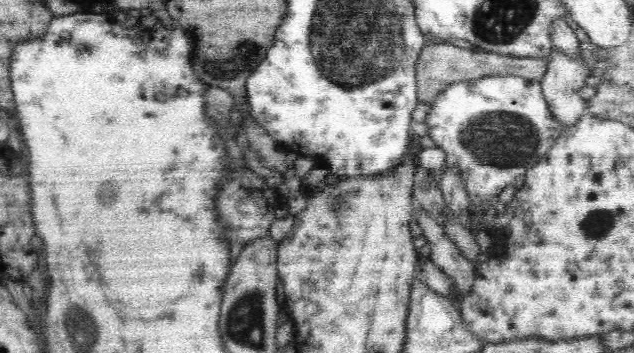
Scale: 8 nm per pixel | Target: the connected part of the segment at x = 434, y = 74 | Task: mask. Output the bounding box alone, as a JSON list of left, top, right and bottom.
[417,43,547,103]

